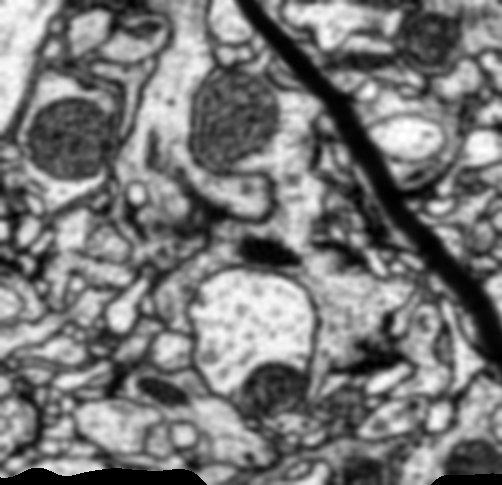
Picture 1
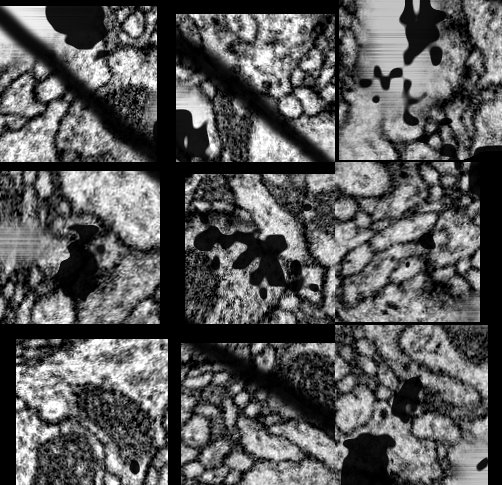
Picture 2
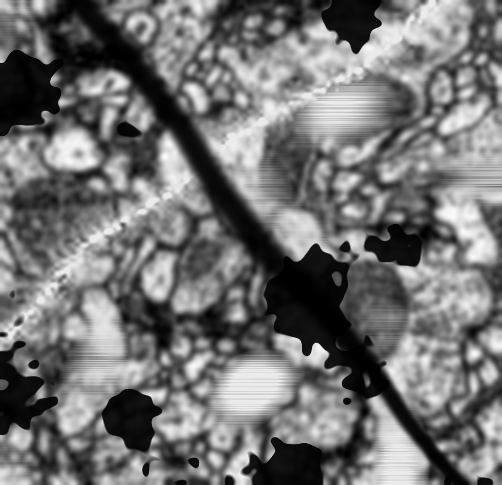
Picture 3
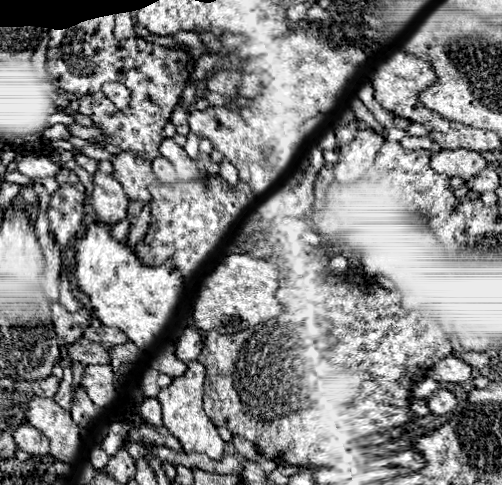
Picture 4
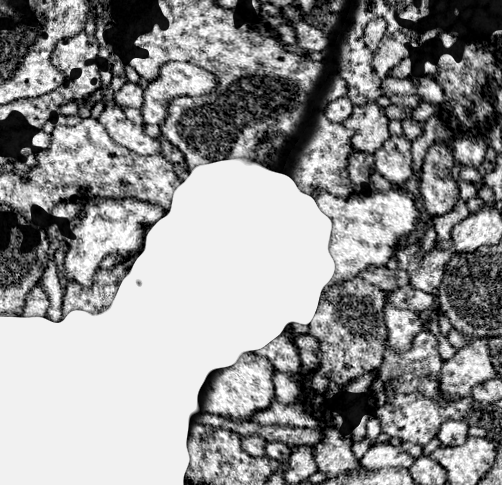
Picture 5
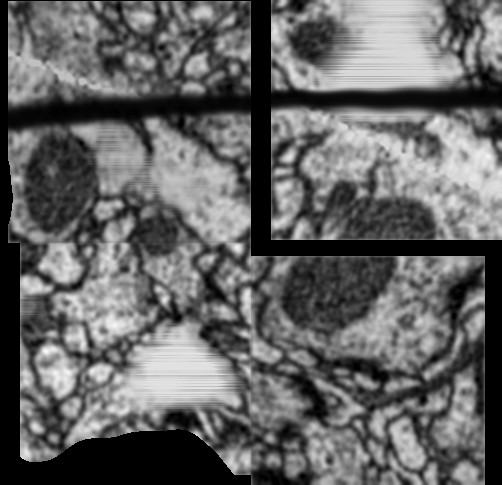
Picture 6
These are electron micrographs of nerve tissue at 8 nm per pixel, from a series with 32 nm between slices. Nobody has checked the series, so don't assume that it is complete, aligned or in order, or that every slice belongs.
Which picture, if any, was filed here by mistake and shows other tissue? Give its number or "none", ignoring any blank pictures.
1

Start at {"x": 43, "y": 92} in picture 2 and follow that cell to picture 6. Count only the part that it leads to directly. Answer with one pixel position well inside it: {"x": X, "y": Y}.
{"x": 252, "y": 269}

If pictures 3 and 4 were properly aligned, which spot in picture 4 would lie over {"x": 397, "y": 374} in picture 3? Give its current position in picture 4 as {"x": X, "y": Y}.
{"x": 309, "y": 428}

